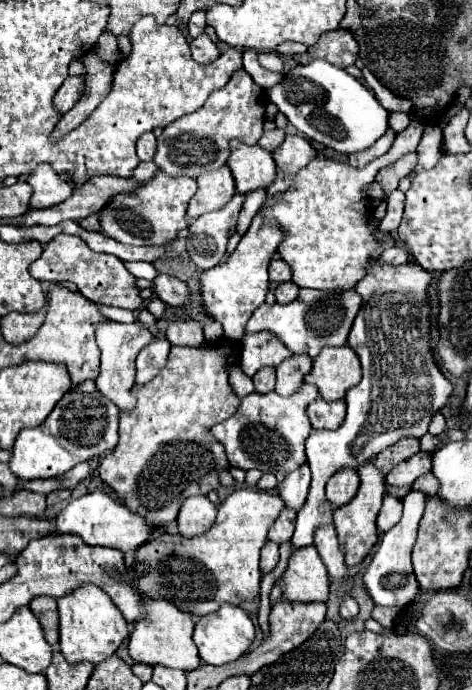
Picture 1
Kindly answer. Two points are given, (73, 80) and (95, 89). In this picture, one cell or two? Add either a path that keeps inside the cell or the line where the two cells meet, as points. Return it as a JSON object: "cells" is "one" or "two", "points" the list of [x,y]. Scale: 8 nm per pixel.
{"cells":"two","points":[[62,114],[67,113],[74,107],[77,100],[80,100],[85,89],[85,76]]}

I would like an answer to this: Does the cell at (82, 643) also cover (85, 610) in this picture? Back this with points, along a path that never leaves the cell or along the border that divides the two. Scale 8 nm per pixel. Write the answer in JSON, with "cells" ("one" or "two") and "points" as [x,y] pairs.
{"cells":"one","points":[[87,629]]}

